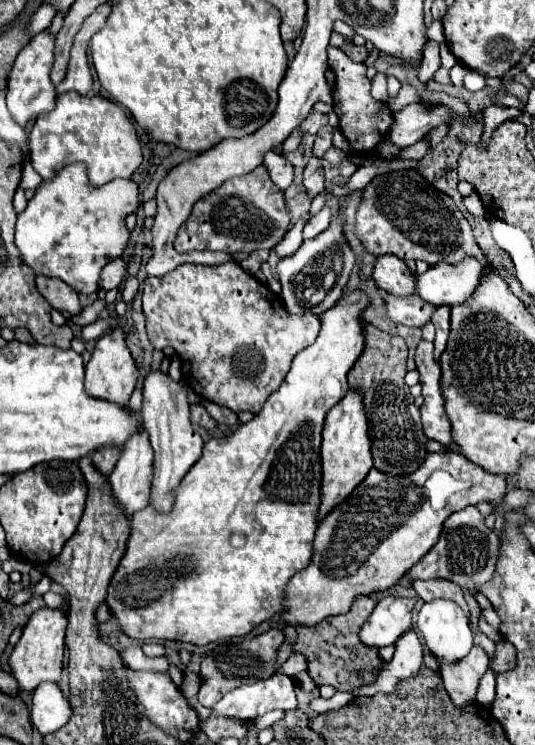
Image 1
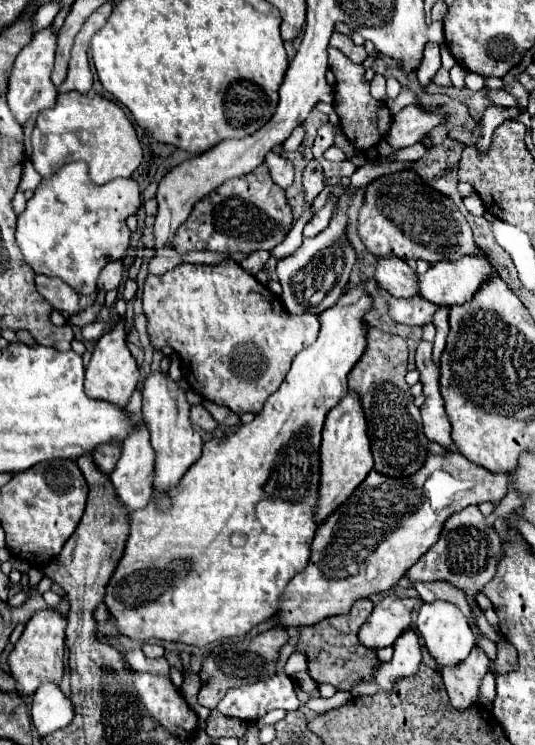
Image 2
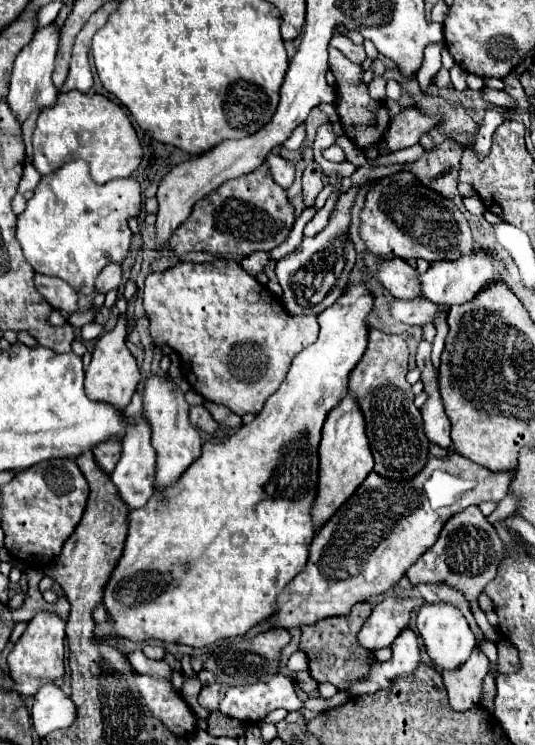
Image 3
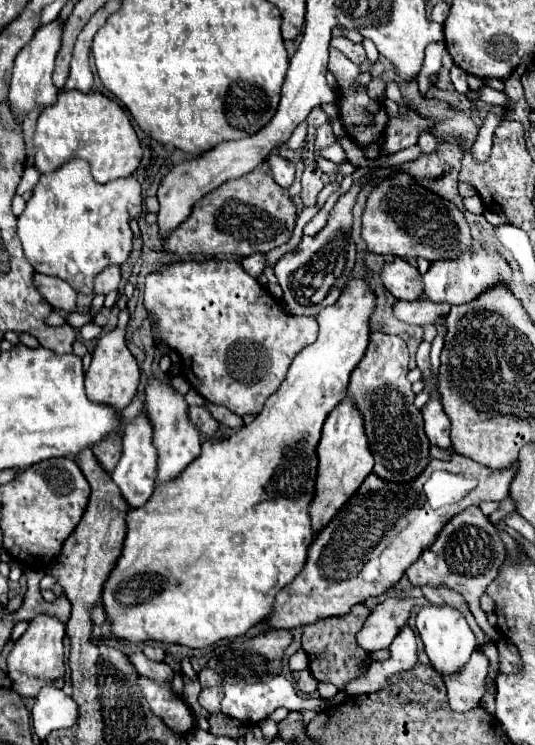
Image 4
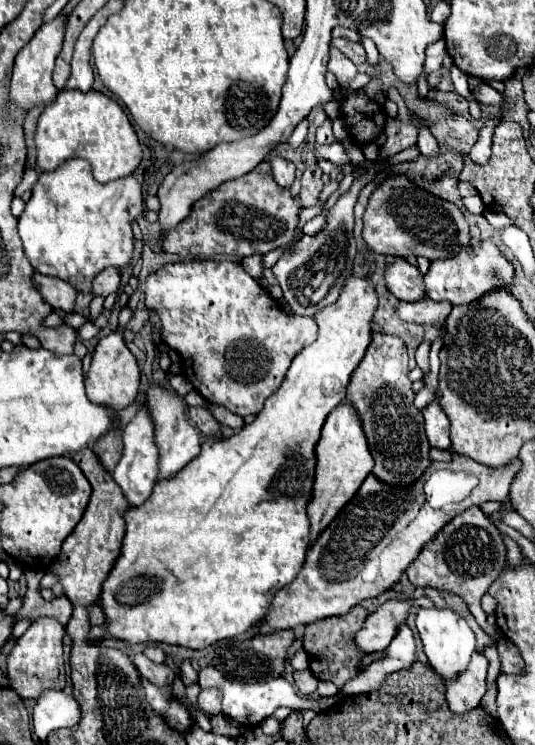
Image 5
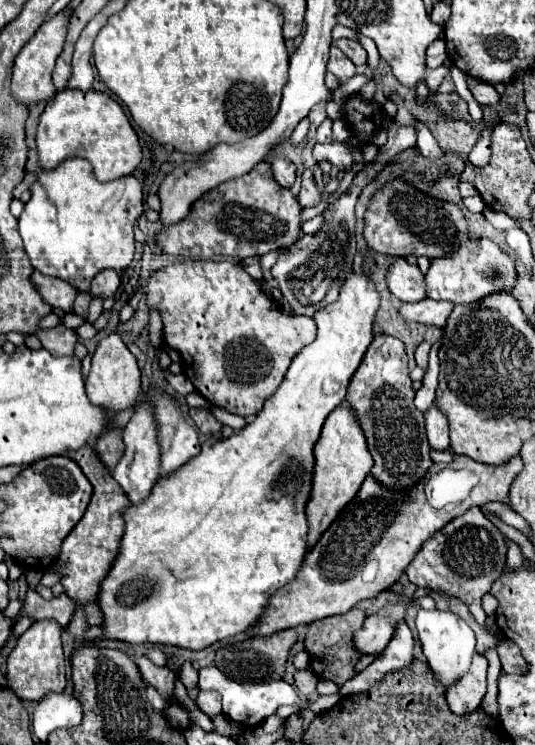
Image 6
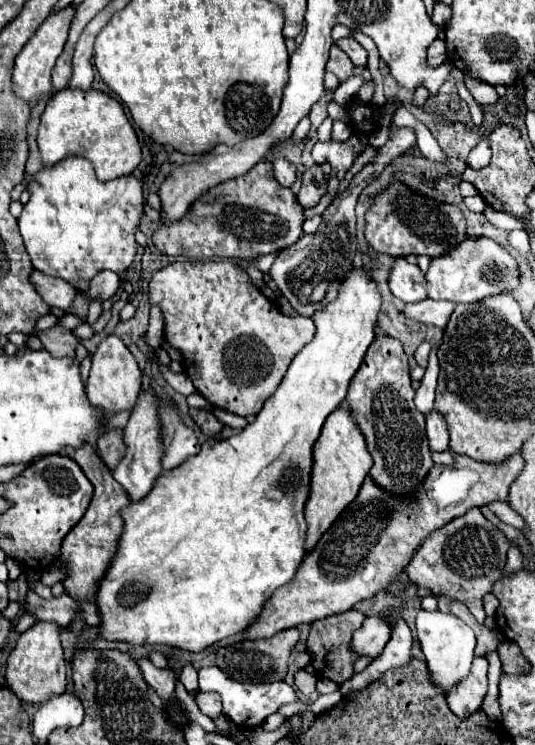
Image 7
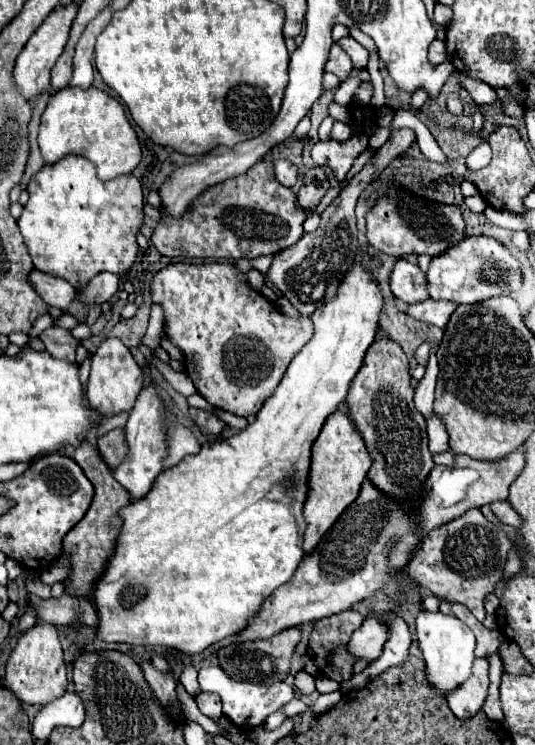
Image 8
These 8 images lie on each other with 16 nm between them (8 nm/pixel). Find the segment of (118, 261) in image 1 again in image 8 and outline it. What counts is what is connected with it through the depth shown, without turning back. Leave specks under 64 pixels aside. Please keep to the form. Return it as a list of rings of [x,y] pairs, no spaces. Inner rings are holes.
[[[100,272],[100,276],[94,276],[88,286],[82,290],[84,294],[84,302],[92,304],[92,302],[106,302],[108,298],[112,298],[118,290],[120,278],[114,272]]]

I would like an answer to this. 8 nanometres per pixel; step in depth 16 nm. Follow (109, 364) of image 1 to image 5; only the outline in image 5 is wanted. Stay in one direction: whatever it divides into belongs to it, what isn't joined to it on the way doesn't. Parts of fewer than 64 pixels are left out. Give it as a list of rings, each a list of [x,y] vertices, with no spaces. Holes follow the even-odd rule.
[[[122,310],[120,312],[120,322],[118,328],[106,336],[100,338],[94,354],[92,354],[92,366],[86,374],[86,394],[90,400],[94,400],[94,404],[104,404],[108,408],[114,408],[116,412],[124,410],[126,406],[130,406],[138,394],[138,386],[140,386],[140,370],[136,364],[136,358],[132,356],[132,352],[126,348],[124,342],[124,326],[130,320],[130,312]]]

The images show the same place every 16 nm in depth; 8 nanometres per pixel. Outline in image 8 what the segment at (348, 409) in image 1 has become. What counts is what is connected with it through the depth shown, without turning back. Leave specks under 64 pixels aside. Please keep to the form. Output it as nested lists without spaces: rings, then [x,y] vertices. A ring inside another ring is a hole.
[[[338,408],[332,416],[328,416],[318,440],[312,446],[310,494],[304,504],[304,518],[308,524],[304,536],[306,554],[316,548],[342,510],[356,500],[362,482],[368,476],[368,464],[372,464],[372,460],[368,460],[368,450],[364,448],[364,440],[360,440],[360,432],[356,432],[356,424],[352,424],[352,416],[348,416],[346,408]]]

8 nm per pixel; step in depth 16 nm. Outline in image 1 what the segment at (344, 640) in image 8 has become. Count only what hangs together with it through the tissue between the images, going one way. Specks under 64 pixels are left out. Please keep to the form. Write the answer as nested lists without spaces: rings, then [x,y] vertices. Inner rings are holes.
[[[358,596],[352,604],[352,610],[342,616],[330,616],[314,626],[296,624],[296,642],[294,652],[306,656],[308,662],[308,676],[316,686],[334,686],[338,692],[354,692],[354,688],[364,684],[374,684],[376,676],[380,674],[380,668],[386,666],[386,662],[380,658],[376,646],[366,646],[360,640],[360,628],[366,622],[366,618],[372,614],[372,608],[376,606],[376,600],[370,596]]]

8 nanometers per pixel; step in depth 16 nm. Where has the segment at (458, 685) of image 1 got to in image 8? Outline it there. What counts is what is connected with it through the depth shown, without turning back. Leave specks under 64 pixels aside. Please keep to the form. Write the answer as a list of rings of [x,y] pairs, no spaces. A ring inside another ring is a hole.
[[[476,658],[472,666],[472,676],[464,684],[454,688],[454,694],[448,694],[446,700],[450,710],[460,720],[466,720],[482,708],[486,694],[488,694],[488,660]]]

